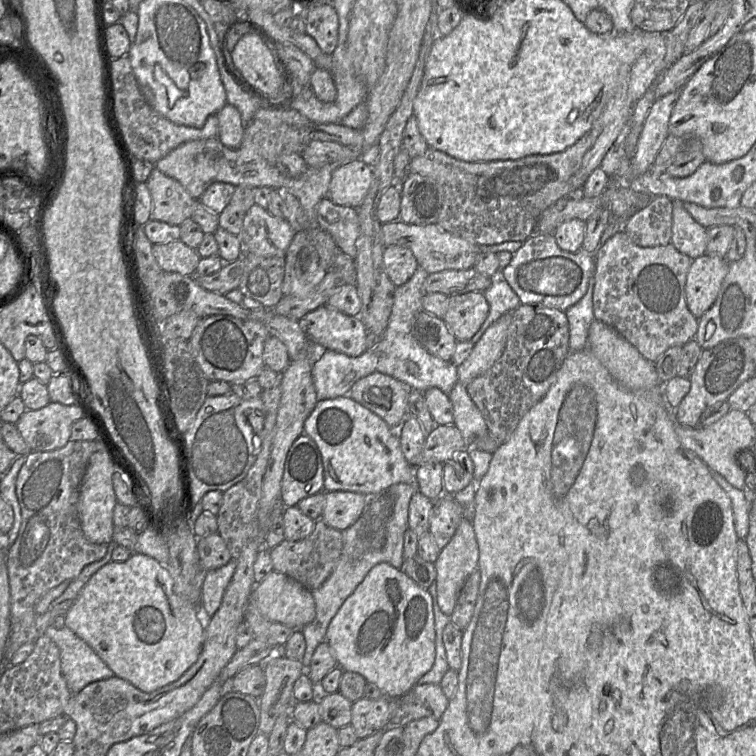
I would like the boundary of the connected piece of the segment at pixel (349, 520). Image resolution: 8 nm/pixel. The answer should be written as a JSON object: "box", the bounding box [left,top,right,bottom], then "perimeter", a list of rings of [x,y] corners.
{"box":[319,491,368,531],"perimeter":[[[325,491],[324,509],[319,520],[336,530],[343,531],[360,518],[368,498],[350,491]]]}

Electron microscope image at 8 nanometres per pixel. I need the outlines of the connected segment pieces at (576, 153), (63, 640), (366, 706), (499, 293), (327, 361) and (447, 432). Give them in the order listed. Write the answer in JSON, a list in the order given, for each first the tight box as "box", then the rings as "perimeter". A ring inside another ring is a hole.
[{"box":[407,134,590,245],"perimeter":[[[586,134],[562,152],[488,162],[466,162],[428,147],[423,155],[410,160],[407,173],[432,178],[442,187],[442,207],[436,222],[440,229],[475,245],[496,245],[506,241],[524,242],[535,233],[537,220],[545,209],[560,199],[579,194],[572,191],[571,177],[580,168],[589,147],[590,135]]]},{"box":[45,625,115,694],"perimeter":[[[50,625],[45,635],[59,648],[61,671],[71,694],[76,694],[91,682],[115,674],[97,653],[66,625],[56,629]]]},{"box":[351,697,390,739],"perimeter":[[[362,697],[352,703],[351,725],[358,739],[363,739],[378,730],[385,730],[390,718],[390,699]]]},{"box":[470,276,520,345],"perimeter":[[[500,276],[493,277],[492,284],[482,292],[489,305],[489,313],[476,334],[470,339],[474,345],[482,337],[486,329],[504,313],[512,312],[520,304],[518,295],[513,291],[505,279]]]},{"box":[312,266,458,401],"perimeter":[[[420,266],[412,277],[394,292],[393,306],[387,328],[379,342],[357,357],[333,350],[320,350],[312,367],[312,378],[317,401],[334,399],[349,394],[351,387],[359,379],[380,372],[389,375],[412,389],[425,392],[429,388],[438,388],[449,394],[458,380],[458,366],[430,354],[413,336],[416,314],[423,309],[422,298],[425,295],[423,284],[428,273]]]},{"box":[412,425,466,468],"perimeter":[[[436,425],[427,435],[424,448],[412,466],[417,468],[430,461],[444,463],[456,452],[465,449],[466,442],[455,425]]]}]

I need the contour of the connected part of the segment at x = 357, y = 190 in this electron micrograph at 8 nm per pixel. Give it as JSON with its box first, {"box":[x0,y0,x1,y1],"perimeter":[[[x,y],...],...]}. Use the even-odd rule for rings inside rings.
{"box":[327,158,373,208],"perimeter":[[[356,158],[337,167],[331,177],[327,197],[335,204],[357,208],[372,182],[373,167]]]}

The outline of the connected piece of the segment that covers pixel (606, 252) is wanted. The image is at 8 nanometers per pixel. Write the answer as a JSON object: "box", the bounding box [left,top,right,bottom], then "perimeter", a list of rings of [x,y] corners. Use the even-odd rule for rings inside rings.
{"box":[593,230,698,364],"perimeter":[[[620,230],[613,234],[602,246],[600,246],[595,254],[595,266],[594,266],[594,291],[593,291],[593,313],[594,319],[603,322],[609,327],[617,331],[622,337],[630,342],[648,361],[655,364],[657,359],[670,347],[672,346],[683,346],[688,341],[695,338],[698,321],[688,309],[686,304],[685,285],[687,274],[692,262],[692,259],[687,255],[679,252],[671,243],[656,247],[640,247],[636,245],[628,235]]]}

